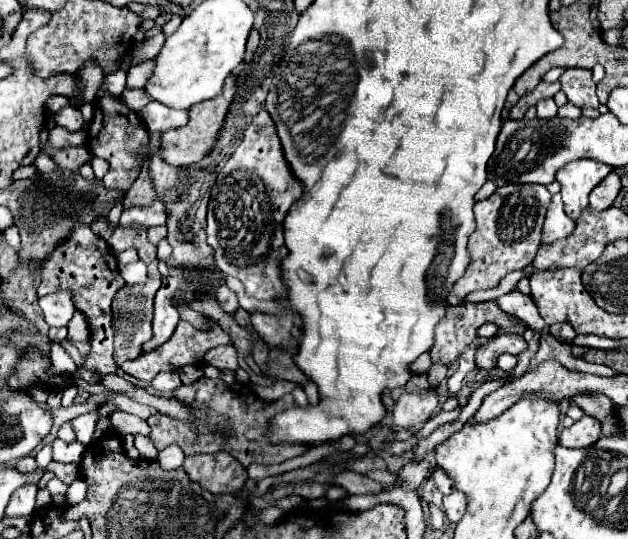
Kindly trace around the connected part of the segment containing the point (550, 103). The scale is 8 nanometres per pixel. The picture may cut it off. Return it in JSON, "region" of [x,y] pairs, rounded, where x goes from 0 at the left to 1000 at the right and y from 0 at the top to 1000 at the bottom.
{"region":[[[879,182],[857,189],[857,193],[854,193],[854,200],[857,200],[857,219],[869,219],[869,223],[882,219],[882,215],[885,215],[885,204],[889,204],[889,197],[882,193],[882,186],[879,186]]]}

